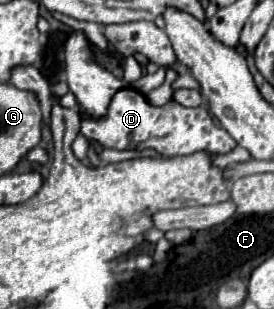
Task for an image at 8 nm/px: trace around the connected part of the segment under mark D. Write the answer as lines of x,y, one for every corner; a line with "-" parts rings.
123,88
115,94
109,112
93,120
89,114
81,114
81,134
87,140
95,140
103,144
105,148
117,148
117,150
143,150
143,148
155,148
161,156
187,156
195,152
207,152
207,154
227,154
231,152
237,142
221,128
217,122
213,122
213,116
205,106
199,108
185,108
177,102
165,104
161,108
151,106
143,94

